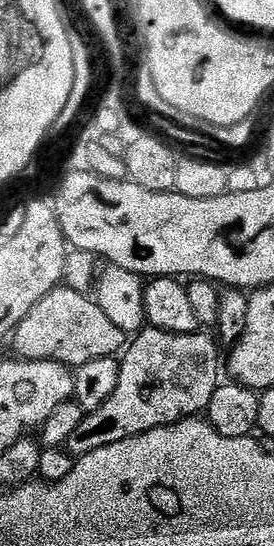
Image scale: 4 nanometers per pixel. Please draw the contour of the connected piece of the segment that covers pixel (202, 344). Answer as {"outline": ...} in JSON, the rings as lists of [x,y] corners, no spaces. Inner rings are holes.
{"outline":[[[143,329],[121,355],[120,381],[116,383],[116,392],[112,392],[112,400],[108,400],[104,408],[96,408],[96,412],[83,417],[80,428],[68,436],[65,449],[74,456],[96,452],[96,448],[120,444],[120,440],[183,422],[185,418],[193,418],[206,411],[220,385],[220,346],[213,337],[200,337],[178,337],[168,331]]]}

